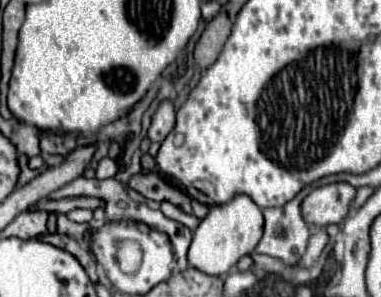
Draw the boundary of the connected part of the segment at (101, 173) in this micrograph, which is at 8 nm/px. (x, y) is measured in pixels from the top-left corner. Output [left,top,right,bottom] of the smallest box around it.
[97,159,119,179]

